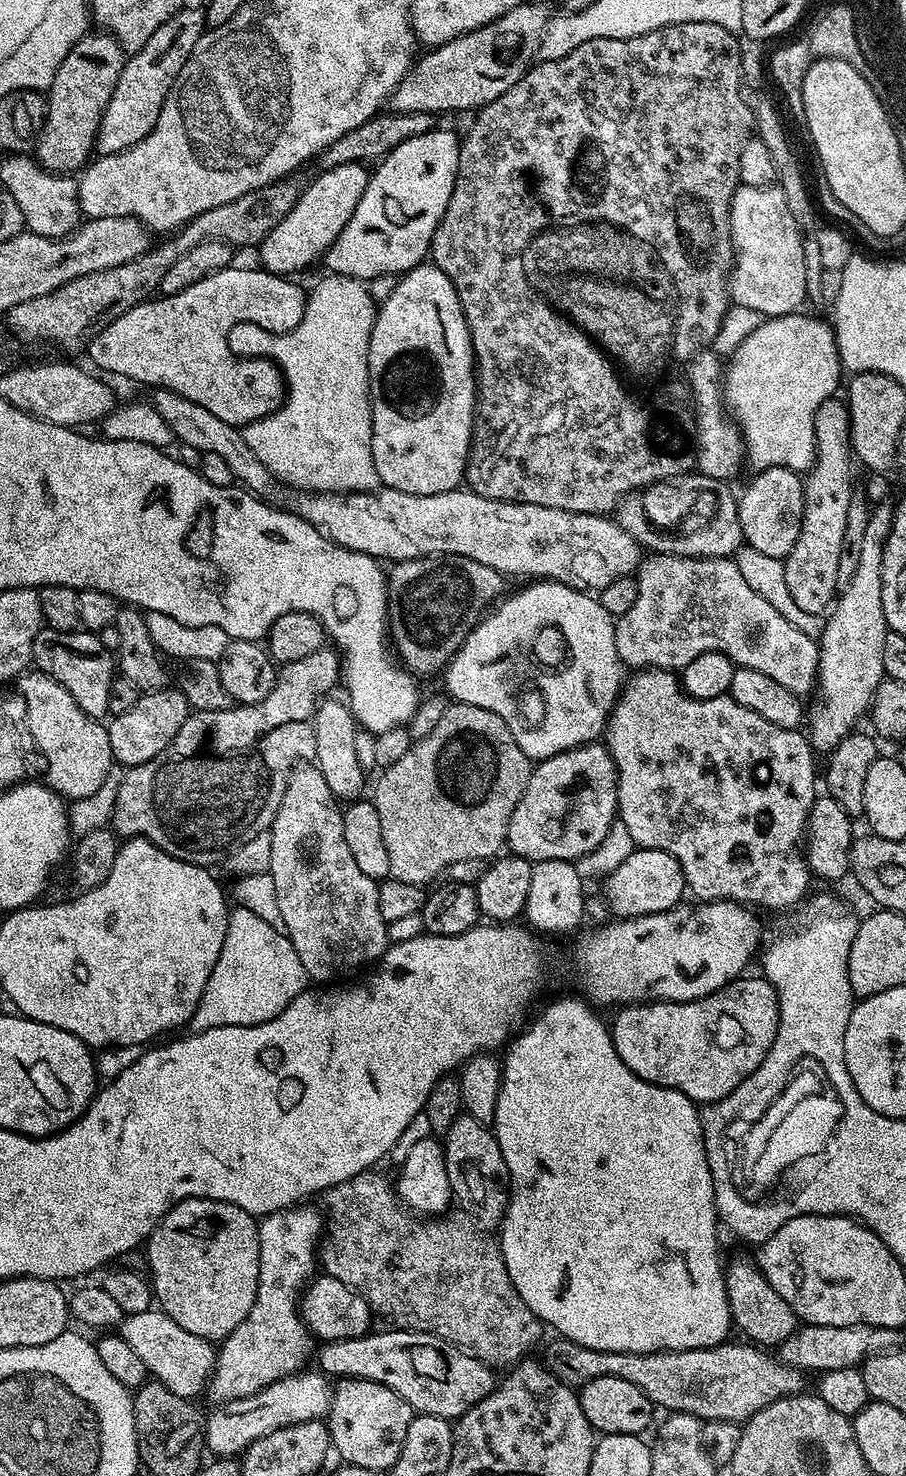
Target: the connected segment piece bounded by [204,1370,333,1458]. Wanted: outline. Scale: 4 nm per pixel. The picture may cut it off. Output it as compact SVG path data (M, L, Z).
M316 1370L310 1371L299 1371L295 1376L274 1381L253 1396L219 1405L216 1413L206 1420L204 1443L207 1451L216 1458L236 1458L249 1444L274 1430L307 1420L324 1420L332 1406L333 1385L329 1377Z

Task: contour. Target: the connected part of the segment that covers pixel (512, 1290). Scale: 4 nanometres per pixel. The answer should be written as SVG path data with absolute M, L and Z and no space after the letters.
M380 1170L363 1172L346 1182L342 1182L338 1186L327 1188L322 1193L322 1200L324 1200L322 1212L326 1217L326 1235L322 1240L323 1271L340 1282L344 1282L346 1286L360 1294L377 1317L385 1316L392 1323L389 1325L395 1326L397 1329L406 1332L434 1334L438 1338L448 1340L454 1346L458 1346L466 1354L478 1358L493 1370L499 1370L499 1368L504 1367L504 1369L507 1369L509 1366L515 1365L517 1362L525 1359L531 1353L528 1351L539 1342L540 1335L546 1332L546 1328L540 1319L532 1313L530 1306L526 1306L526 1302L522 1302L522 1294L518 1294L518 1290L506 1270L506 1262L500 1253L499 1243L493 1237L491 1240L488 1237L491 1235L485 1229L481 1228L474 1218L470 1218L462 1211L452 1210L447 1214L441 1215L439 1218L421 1218L419 1215L413 1214L401 1203L393 1181L391 1179L388 1181L382 1173L376 1171Z

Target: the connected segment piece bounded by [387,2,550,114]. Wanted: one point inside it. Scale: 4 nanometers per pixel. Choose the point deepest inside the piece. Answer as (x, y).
(476, 68)

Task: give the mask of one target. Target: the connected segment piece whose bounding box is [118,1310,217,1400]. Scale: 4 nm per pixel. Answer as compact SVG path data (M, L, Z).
M159 1310L125 1316L118 1325L118 1335L137 1352L142 1362L146 1362L149 1373L174 1390L174 1394L192 1400L207 1389L208 1378L216 1367L217 1349L213 1341L198 1338L198 1334L190 1334L190 1330L182 1330L174 1318Z

